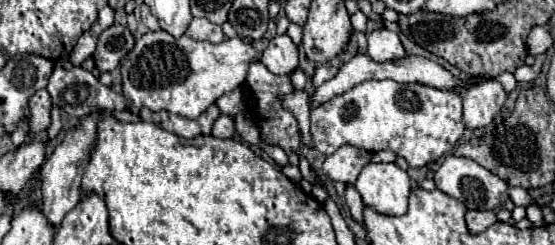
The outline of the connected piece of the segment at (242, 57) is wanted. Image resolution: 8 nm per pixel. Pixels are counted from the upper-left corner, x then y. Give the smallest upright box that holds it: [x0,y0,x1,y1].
[122,30,258,118]

